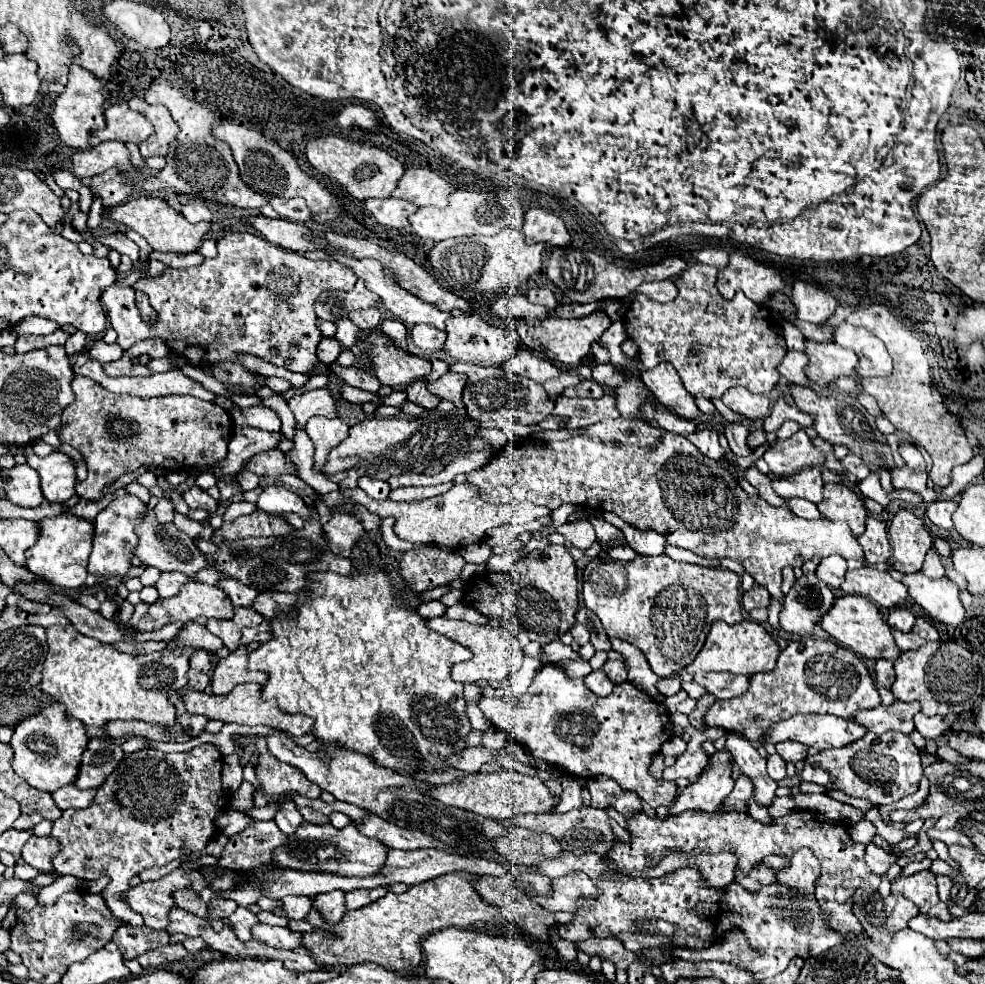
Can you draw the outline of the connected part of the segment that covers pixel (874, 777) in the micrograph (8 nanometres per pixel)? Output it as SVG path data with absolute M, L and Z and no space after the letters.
M867 733L851 745L819 751L817 755L807 755L805 767L801 771L803 781L811 781L827 789L839 789L849 797L871 799L877 805L889 805L899 801L901 797L915 793L919 789L921 775L923 765L919 749L903 733Z

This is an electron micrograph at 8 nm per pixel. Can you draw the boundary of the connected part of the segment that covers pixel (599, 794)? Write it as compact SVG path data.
M603 775L591 777L589 779L589 791L591 791L591 805L593 807L613 807L625 819L631 819L633 815L643 811L639 795L621 789L609 777L603 777Z

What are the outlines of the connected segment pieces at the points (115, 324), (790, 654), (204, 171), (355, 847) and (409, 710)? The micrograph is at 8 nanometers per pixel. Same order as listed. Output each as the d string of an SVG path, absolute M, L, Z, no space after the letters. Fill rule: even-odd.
M229 233L217 241L217 251L219 255L215 259L205 259L199 267L187 271L167 269L167 273L163 273L159 279L139 279L133 285L135 291L143 291L151 299L151 307L157 311L155 323L143 321L137 307L129 307L127 311L117 309L117 287L107 289L107 293L103 293L103 305L107 309L111 327L119 335L119 345L129 349L145 339L161 339L171 351L177 351L195 367L215 367L225 361L239 363L239 355L249 353L271 365L287 367L297 373L325 373L329 367L317 359L317 345L323 335L317 327L313 303L319 293L327 289L353 289L357 283L355 273L337 261L311 261L305 255L275 247L255 233Z
M803 637L781 651L773 671L753 675L745 695L715 701L705 715L705 723L709 727L731 729L739 735L743 733L749 741L763 745L767 729L793 715L831 713L837 717L853 717L857 711L875 709L879 705L881 697L871 673L853 651L831 641Z
M155 83L151 89L145 93L145 101L153 105L165 105L171 113L171 117L177 121L181 127L179 137L175 139L175 145L171 145L171 153L165 157L167 165L163 171L157 173L157 177L149 177L143 183L145 191L161 191L161 189L173 189L179 193L193 193L223 205L233 205L233 207L243 207L243 209L259 209L269 203L269 200L260 193L253 193L239 177L237 163L233 161L231 149L213 137L213 125L215 117L209 109L199 107L199 105L183 105L183 103L193 103L193 101L181 101L179 99L179 89L165 85L165 83Z
M303 823L295 835L287 839L287 845L279 853L275 853L273 861L279 861L283 867L299 869L299 871L325 871L325 873L335 873L335 875L345 875L345 877L375 877L381 875L385 861L387 861L387 851L389 847L379 841L365 837L363 833L357 831L355 825L347 825L343 829L335 829L331 823L327 825L311 825Z
M367 567L363 571L355 571L351 577L343 577L343 575L337 575L337 573L331 573L331 571L309 575L307 591L311 595L309 597L301 595L301 599L299 599L299 617L297 619L279 619L279 617L271 619L271 627L273 627L275 637L269 643L263 643L257 651L251 653L249 669L263 671L269 677L267 685L263 685L263 691L261 691L263 699L275 699L277 707L283 713L303 713L303 715L315 719L313 735L315 735L317 741L323 741L321 747L317 749L317 753L319 753L319 757L323 757L323 761L327 761L327 757L331 757L331 753L335 749L345 749L345 751L355 751L355 753L361 753L361 755L369 755L375 763L379 763L381 767L389 767L393 771L405 771L405 773L419 773L419 771L433 773L437 769L449 771L451 765L447 763L447 757L459 755L467 747L465 739L471 731L469 719L465 715L467 705L465 705L465 699L463 699L463 685L455 683L451 679L451 667L455 663L467 661L471 657L471 651L467 647L463 647L463 645L427 629L425 619L419 613L415 613L413 609L403 607L401 601L391 595L391 589L393 589L393 583L377 567Z

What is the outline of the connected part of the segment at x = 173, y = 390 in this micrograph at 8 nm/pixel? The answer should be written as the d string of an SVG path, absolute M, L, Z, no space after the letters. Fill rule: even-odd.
M167 371L159 373L159 377L145 385L145 399L149 397L163 397L163 395L193 395L203 401L215 401L217 395L207 391L199 381L183 375L181 371Z

